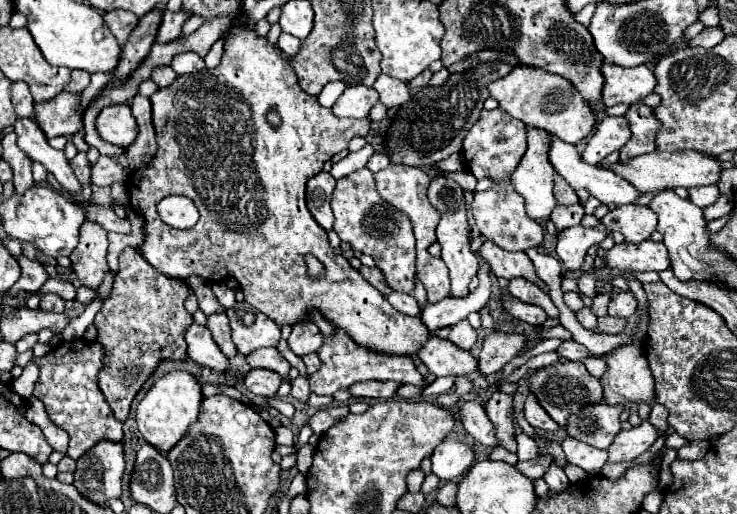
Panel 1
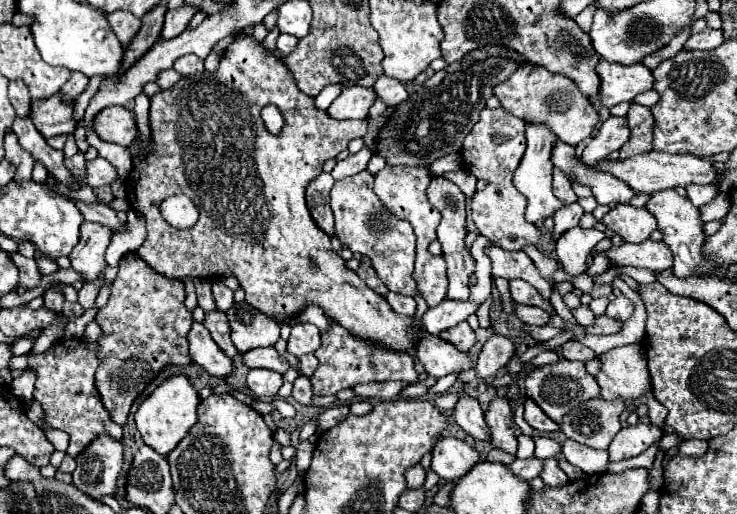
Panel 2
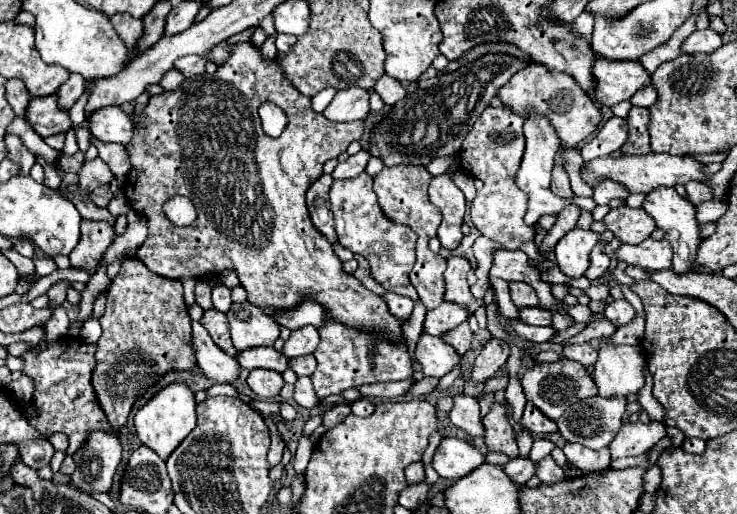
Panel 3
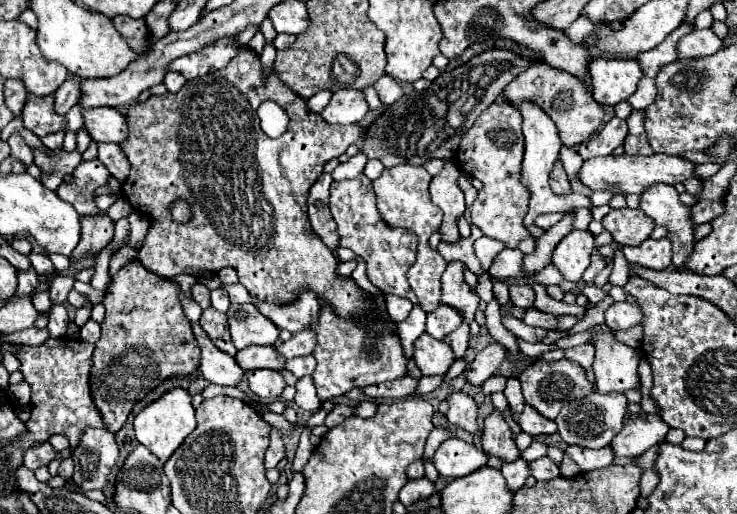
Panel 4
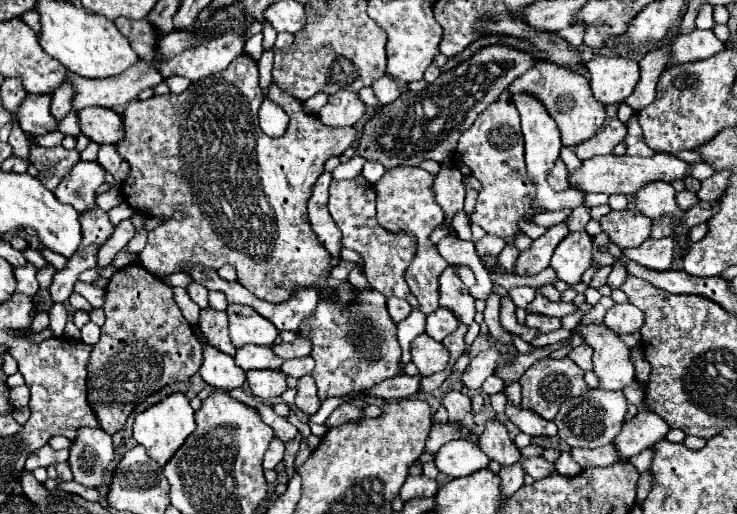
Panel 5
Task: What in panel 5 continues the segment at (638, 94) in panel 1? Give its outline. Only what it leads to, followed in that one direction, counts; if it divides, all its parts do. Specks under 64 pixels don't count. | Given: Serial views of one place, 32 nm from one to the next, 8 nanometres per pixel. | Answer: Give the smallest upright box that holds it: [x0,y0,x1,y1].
[586,56,640,106]

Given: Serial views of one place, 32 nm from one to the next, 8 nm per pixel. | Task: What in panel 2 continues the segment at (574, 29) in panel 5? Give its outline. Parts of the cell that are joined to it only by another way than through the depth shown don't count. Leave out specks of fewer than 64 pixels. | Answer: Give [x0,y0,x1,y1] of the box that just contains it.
[576,4,594,32]

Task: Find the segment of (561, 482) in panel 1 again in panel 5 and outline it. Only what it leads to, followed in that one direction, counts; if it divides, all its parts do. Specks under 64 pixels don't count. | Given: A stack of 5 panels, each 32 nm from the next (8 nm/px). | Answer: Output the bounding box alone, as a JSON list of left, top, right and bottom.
[520,458,556,480]

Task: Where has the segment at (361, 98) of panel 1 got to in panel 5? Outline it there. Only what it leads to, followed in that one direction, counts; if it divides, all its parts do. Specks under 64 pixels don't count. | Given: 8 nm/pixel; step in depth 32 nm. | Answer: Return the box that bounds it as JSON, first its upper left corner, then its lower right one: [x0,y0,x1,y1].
[320,90,366,126]

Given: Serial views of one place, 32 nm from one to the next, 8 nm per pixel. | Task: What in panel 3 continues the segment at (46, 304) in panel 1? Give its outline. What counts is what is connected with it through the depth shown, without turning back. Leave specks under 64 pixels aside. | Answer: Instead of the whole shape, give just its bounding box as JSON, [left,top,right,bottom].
[46,282,70,308]

